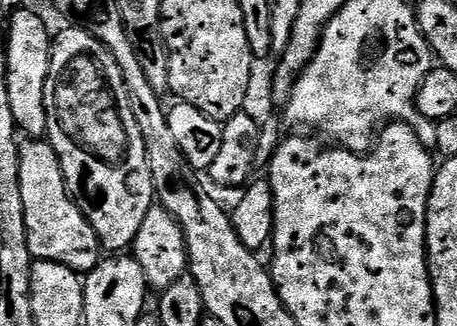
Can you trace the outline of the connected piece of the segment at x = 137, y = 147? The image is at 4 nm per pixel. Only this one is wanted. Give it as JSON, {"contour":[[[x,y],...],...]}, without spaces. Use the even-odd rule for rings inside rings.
{"contour":[[[82,28],[67,29],[71,30],[63,30],[60,34],[56,33],[53,38],[49,76],[45,80],[45,116],[47,117],[45,138],[57,152],[57,156],[61,160],[63,175],[67,181],[67,191],[71,193],[71,199],[79,205],[81,212],[87,217],[87,222],[97,232],[100,247],[107,252],[123,252],[126,251],[123,250],[126,246],[128,249],[134,243],[137,232],[141,232],[141,224],[145,221],[149,208],[156,205],[157,202],[153,176],[151,175],[149,160],[145,152],[145,140],[141,136],[141,128],[137,128],[137,120],[133,116],[133,108],[129,108],[129,92],[125,88],[125,80],[121,76],[121,68],[117,64],[117,60],[113,60],[113,56],[105,48],[105,44],[101,44],[101,40],[94,38],[89,31]]]}

